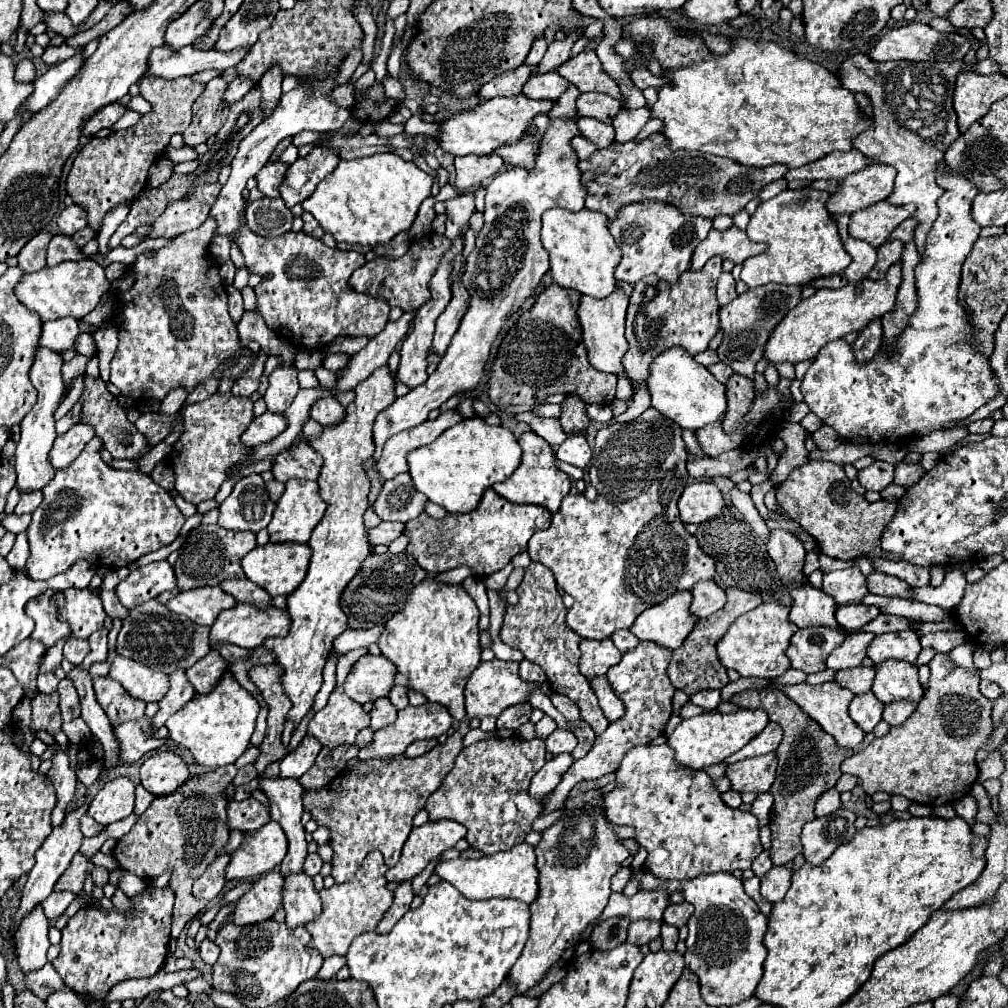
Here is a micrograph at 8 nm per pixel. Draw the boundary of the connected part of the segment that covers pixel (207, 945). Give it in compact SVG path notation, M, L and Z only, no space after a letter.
M203 941L201 943L201 947L199 947L199 955L201 955L201 959L207 963L207 965L213 965L215 961L217 961L217 957L219 957L219 947L213 943L213 941Z

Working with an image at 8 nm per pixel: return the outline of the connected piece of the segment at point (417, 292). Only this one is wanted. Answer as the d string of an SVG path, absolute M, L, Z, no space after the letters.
M423 235L421 239L411 241L409 251L399 259L377 257L373 261L367 261L351 275L349 287L359 293L367 293L371 297L381 297L391 307L401 307L403 311L417 311L425 301L431 299L429 279L433 277L433 271L437 269L441 257L447 253L449 247L451 241L443 235Z

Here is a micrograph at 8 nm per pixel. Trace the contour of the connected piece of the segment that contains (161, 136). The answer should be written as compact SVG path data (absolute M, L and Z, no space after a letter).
M141 77L139 95L151 103L151 111L143 115L133 127L125 131L111 133L105 139L91 139L75 157L73 167L67 175L67 193L77 205L81 205L89 215L89 227L99 231L101 219L107 211L119 203L133 201L139 191L147 185L147 171L153 161L157 161L169 139L175 133L183 133L191 123L191 105L203 93L205 83L197 83L191 77L179 79L145 79Z

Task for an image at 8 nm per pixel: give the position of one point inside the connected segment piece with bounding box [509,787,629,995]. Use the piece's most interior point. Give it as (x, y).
(577, 856)

